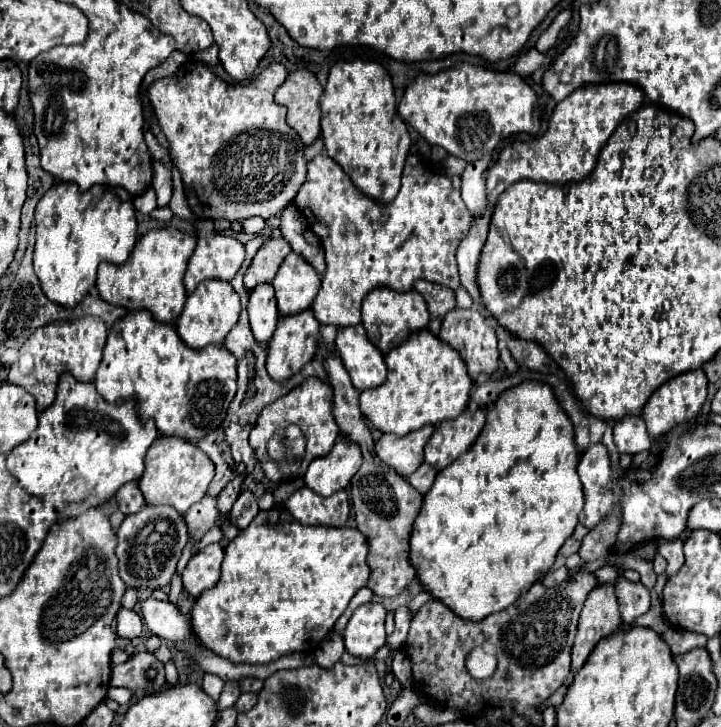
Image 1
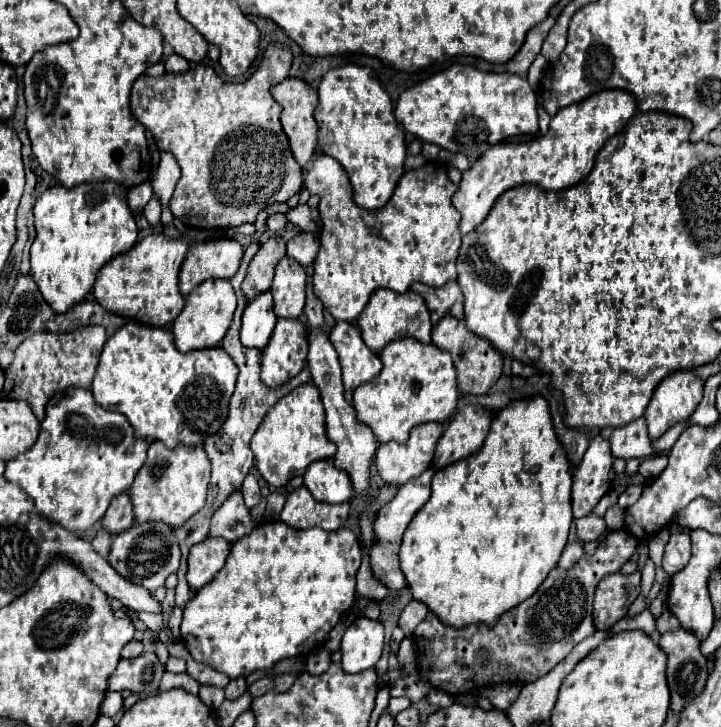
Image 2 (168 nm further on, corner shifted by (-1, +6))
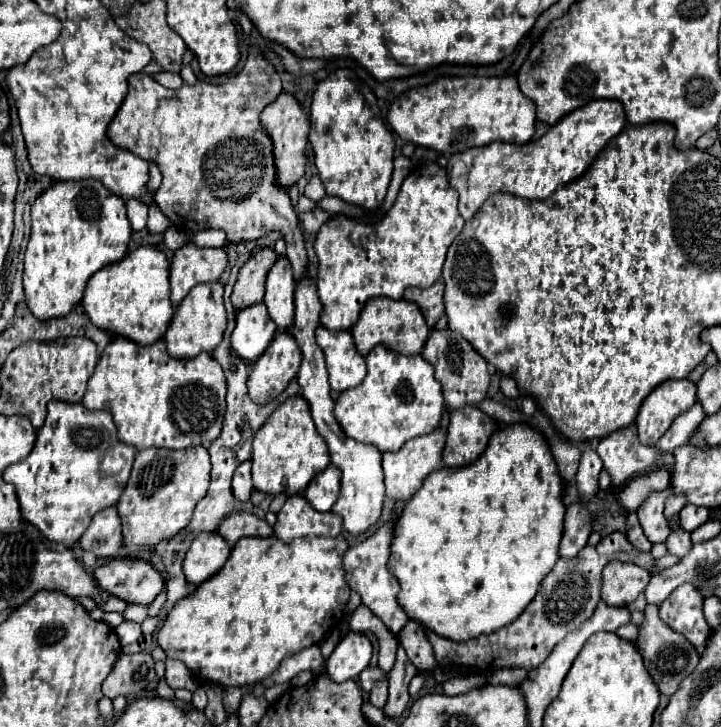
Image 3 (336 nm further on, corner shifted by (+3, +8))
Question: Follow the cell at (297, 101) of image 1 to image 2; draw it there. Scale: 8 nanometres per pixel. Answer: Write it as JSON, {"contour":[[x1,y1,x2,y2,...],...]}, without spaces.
{"contour":[[289,77,283,83,275,85,271,89,271,95,283,107,281,125,283,125,283,131,287,133,287,137,289,137,289,145,291,145,291,151,295,153,295,161,299,161,301,169,307,169,309,161,313,159,315,147,317,147,317,121,313,119,313,111,315,111,315,105,317,105,317,91,307,87,307,83,303,83,301,79]]}

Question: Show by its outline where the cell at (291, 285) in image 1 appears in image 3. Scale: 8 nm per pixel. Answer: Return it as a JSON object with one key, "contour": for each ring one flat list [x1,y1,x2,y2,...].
{"contour":[[279,257,267,275,265,305,279,329,289,329,295,311,295,279,287,257]]}

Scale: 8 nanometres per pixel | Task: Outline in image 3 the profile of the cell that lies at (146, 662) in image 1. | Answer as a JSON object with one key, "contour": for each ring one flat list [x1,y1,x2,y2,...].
{"contour":[[121,653,111,675,103,681,103,695,109,699,117,695,137,695,151,681,159,681,151,653]]}

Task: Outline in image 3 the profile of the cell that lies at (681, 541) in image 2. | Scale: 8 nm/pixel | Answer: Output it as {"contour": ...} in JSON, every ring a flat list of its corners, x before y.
{"contour":[[675,529,671,531,671,535,667,537,665,545,667,545,667,551,671,555,677,555,677,557,685,557,689,551,691,551,691,533,687,533,685,529]]}

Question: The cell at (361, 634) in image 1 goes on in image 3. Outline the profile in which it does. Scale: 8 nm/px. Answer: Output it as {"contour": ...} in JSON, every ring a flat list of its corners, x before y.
{"contour":[[349,631,335,647,331,657,327,659,327,675,335,681,357,679,359,673,369,665,373,655,373,645,365,633]]}

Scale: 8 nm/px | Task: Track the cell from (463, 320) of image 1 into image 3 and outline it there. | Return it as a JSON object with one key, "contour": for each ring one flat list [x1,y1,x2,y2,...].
{"contour":[[431,329,421,355,433,363,435,377,443,387,443,397,447,407,459,409,465,405,475,405,487,397,487,387,491,381,489,363,459,333,451,329]]}

